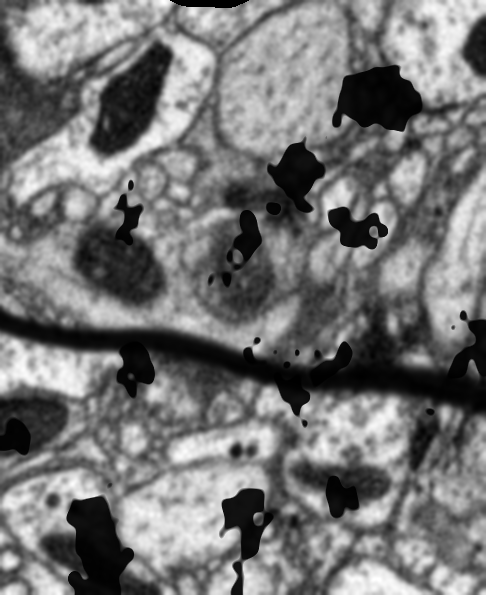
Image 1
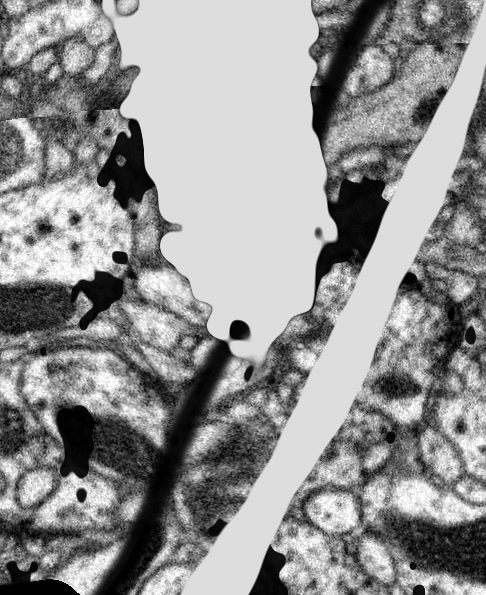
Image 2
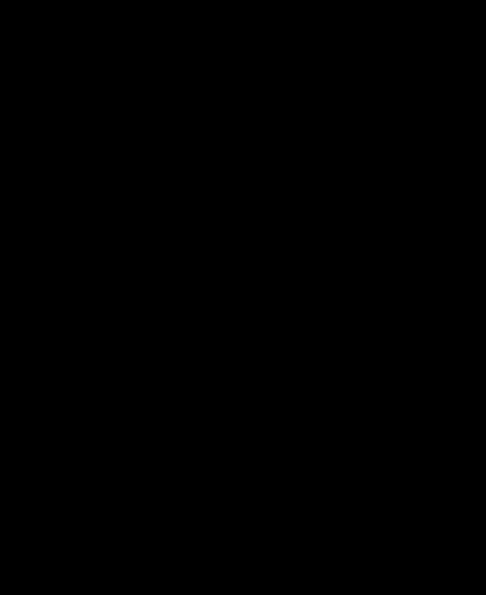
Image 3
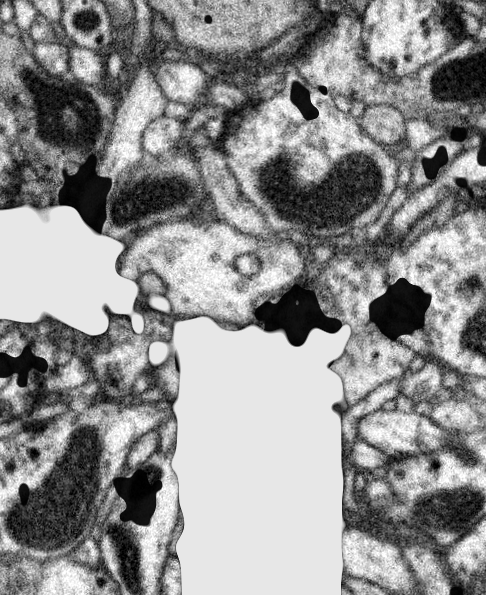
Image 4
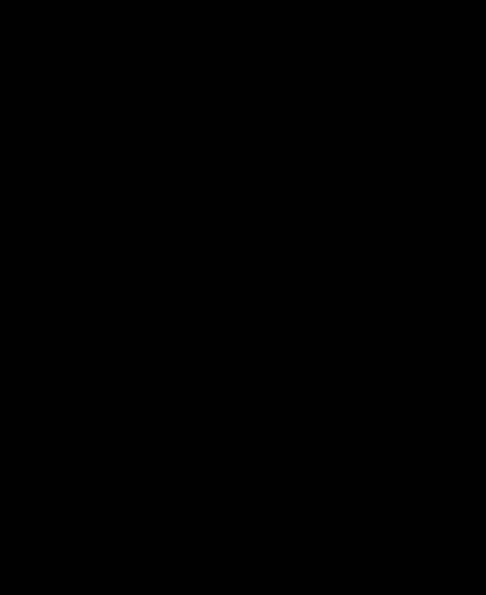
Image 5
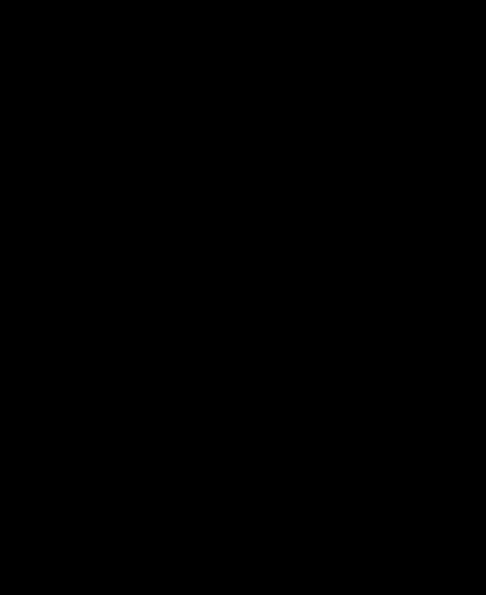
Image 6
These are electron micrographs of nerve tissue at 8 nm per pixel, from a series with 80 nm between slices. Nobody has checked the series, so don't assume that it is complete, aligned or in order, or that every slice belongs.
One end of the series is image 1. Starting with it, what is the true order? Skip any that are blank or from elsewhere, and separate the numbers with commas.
1, 2, 4

